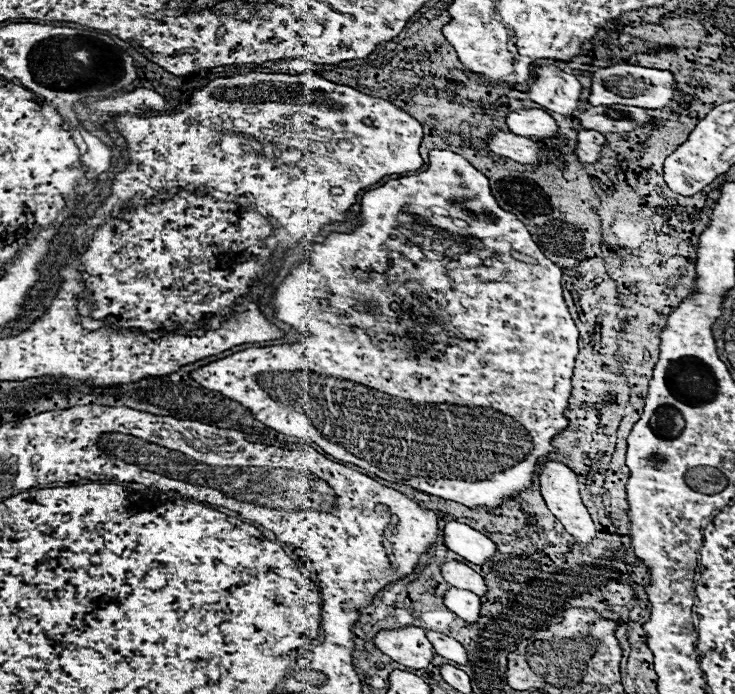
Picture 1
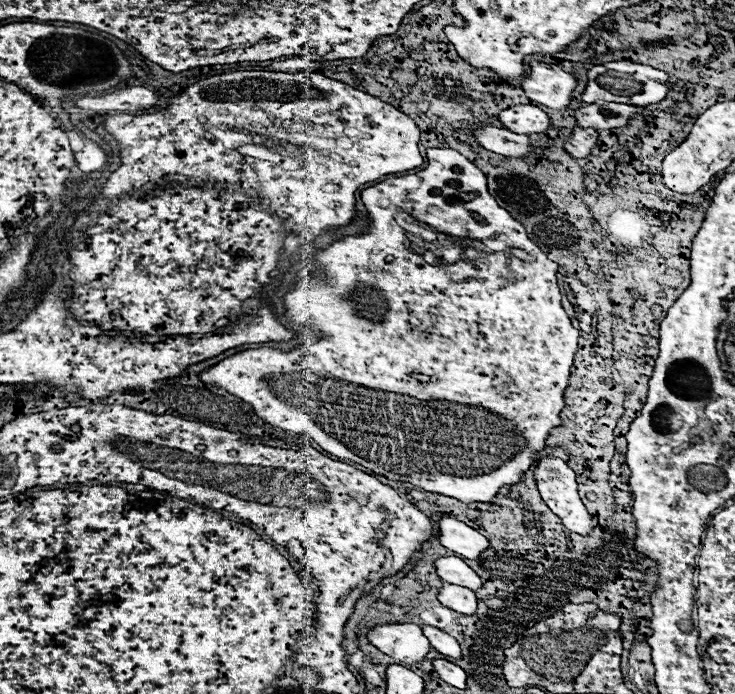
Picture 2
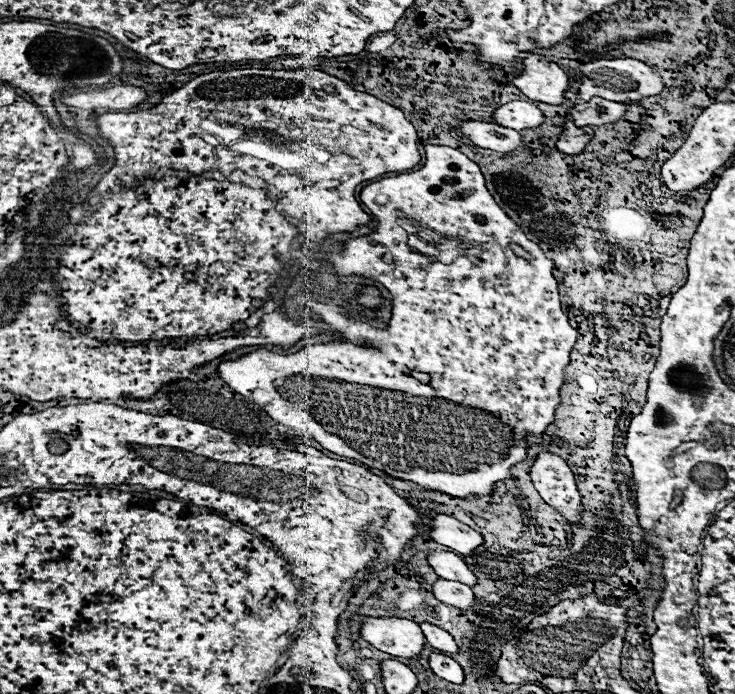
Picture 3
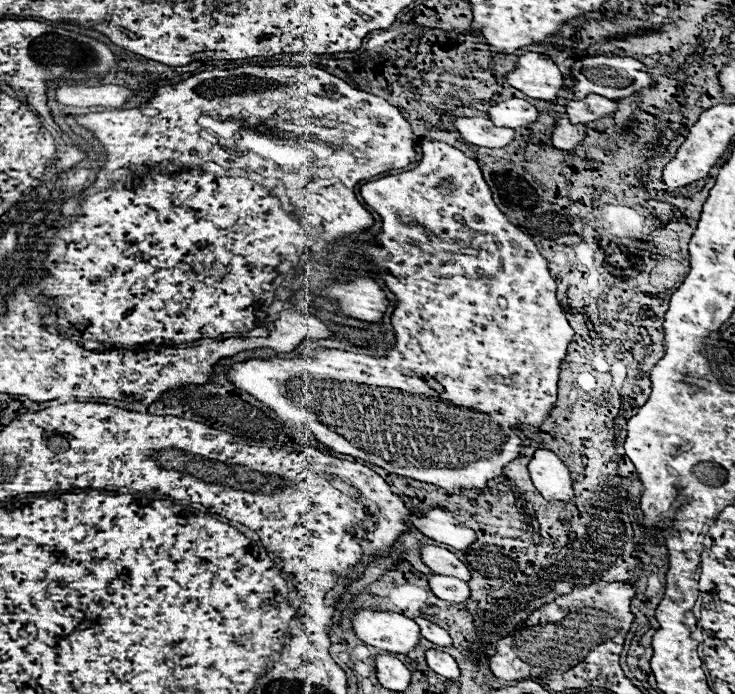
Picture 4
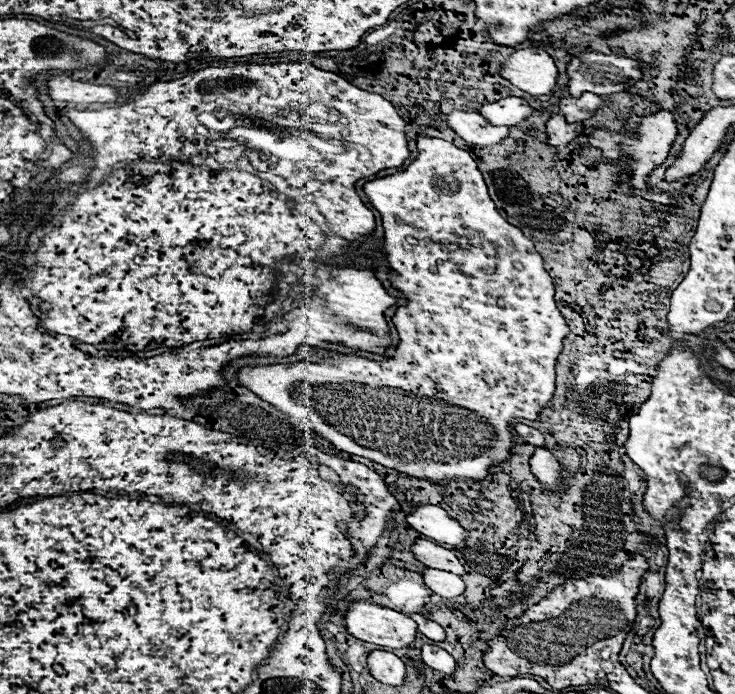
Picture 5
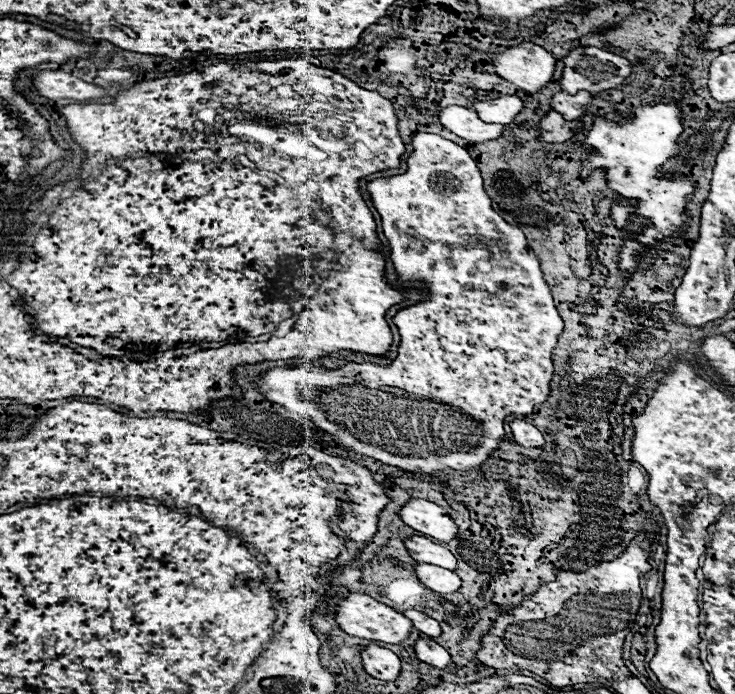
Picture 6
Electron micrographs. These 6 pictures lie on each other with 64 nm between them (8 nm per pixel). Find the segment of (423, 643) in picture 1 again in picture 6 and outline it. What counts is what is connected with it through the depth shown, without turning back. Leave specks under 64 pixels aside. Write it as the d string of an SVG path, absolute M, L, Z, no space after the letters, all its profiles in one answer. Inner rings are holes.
M360 592L348 594L346 598L342 598L338 602L338 606L336 606L336 622L344 632L348 632L352 636L358 636L358 638L364 638L364 640L388 642L388 644L400 644L402 640L408 638L408 632L412 628L412 622L404 614L400 614L394 608L374 600L368 594L360 594Z

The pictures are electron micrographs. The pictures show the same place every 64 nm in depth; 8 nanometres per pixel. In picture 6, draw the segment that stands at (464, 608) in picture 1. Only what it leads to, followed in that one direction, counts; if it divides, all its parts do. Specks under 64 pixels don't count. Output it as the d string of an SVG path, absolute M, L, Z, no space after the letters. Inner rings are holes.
M418 562L418 564L414 564L414 572L416 572L418 580L424 586L428 586L430 590L434 590L438 594L456 592L460 588L460 584L462 584L456 572L446 570L446 568L440 568L440 566L434 566L434 564Z

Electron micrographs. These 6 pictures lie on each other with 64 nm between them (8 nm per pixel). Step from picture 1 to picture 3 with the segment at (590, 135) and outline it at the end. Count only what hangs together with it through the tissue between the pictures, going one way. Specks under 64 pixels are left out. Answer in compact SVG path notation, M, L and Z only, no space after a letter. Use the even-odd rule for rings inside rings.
M570 120L564 124L564 130L558 136L558 150L564 154L580 154L584 146L590 142L590 128L578 128Z

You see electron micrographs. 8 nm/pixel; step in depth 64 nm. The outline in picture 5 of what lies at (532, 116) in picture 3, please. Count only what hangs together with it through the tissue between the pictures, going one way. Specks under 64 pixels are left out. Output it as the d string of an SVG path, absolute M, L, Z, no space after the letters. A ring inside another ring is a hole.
M508 96L508 98L502 98L498 102L480 106L478 112L490 124L496 124L496 126L516 126L520 120L530 116L532 108L526 104L526 100L516 98L516 96Z

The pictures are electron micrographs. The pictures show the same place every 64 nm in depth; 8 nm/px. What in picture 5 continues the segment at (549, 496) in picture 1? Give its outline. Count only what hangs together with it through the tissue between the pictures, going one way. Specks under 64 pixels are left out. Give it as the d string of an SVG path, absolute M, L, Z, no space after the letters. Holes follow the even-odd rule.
M536 448L534 456L530 458L530 468L532 468L532 474L538 478L538 482L542 482L548 490L554 490L560 486L562 468L546 448Z

